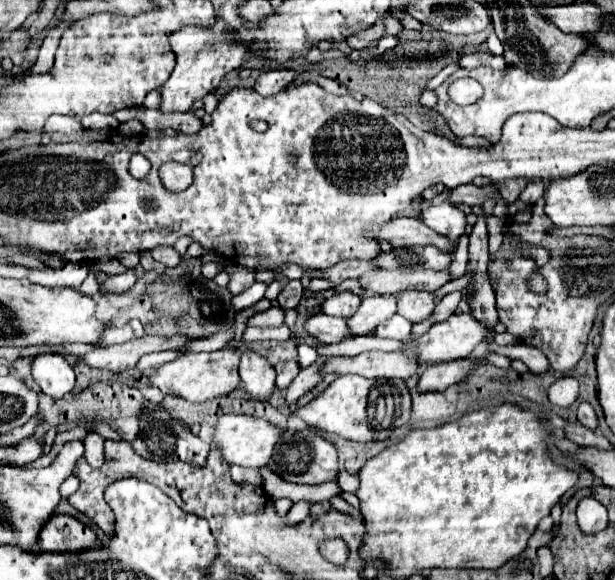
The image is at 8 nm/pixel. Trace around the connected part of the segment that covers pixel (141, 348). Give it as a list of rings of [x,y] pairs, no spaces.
[[[143,336],[143,338],[133,338],[125,344],[91,348],[87,354],[77,356],[77,362],[85,362],[89,368],[109,370],[113,374],[119,374],[123,370],[135,368],[137,360],[143,354],[181,348],[189,340],[191,338],[187,338],[187,336],[169,336],[169,338],[165,338],[165,336]]]

